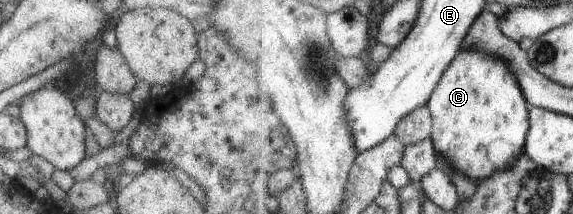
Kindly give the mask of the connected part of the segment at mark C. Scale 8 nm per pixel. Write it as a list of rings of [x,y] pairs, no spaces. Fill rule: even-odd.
[[[481,49],[460,51],[441,78],[428,106],[434,123],[431,137],[438,155],[447,157],[451,167],[473,179],[475,185],[489,181],[489,177],[501,173],[503,169],[513,169],[513,165],[523,157],[531,127],[531,105],[523,93],[517,74],[513,73],[509,62],[503,57],[489,55]]]

